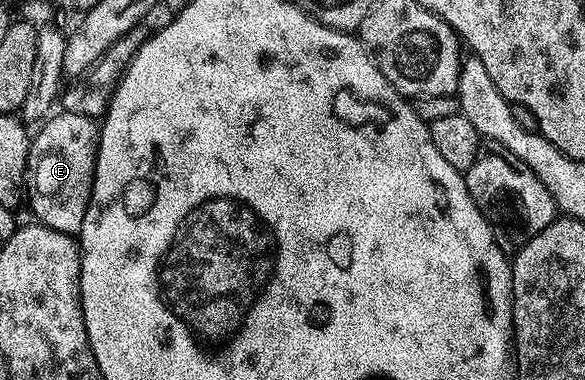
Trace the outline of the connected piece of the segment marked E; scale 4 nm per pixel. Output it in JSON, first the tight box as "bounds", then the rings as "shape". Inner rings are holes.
{"bounds":[24,112,99,236],"shape":[[[65,112],[55,113],[37,127],[28,152],[24,183],[24,198],[27,203],[30,201],[35,223],[71,236],[81,235],[92,196],[99,133],[95,119]]]}

